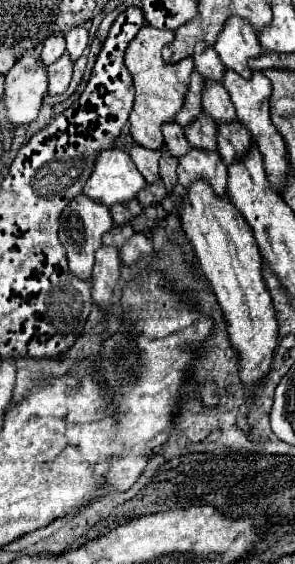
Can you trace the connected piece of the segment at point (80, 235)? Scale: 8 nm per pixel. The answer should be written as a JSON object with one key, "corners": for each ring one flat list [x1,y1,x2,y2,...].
{"corners":[[76,195,62,211,62,217,60,217,60,241,66,249,66,255,68,255,68,263,70,263,70,271,74,275,78,275,80,279,84,281,90,281,90,271,94,267,94,249,98,249,102,245,102,235,106,231,112,229,112,215,110,215,110,209,102,203,96,203,92,201,90,197,86,195]]}

